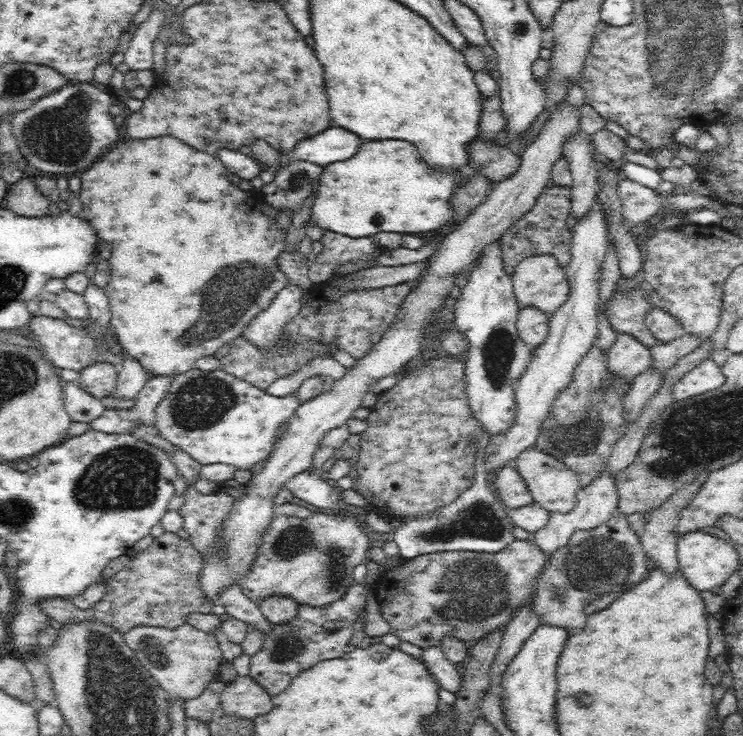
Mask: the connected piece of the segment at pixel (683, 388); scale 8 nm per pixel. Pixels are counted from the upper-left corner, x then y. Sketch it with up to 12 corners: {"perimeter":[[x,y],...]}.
{"perimeter":[[706,357],[672,388],[674,401],[717,390],[724,374]]}

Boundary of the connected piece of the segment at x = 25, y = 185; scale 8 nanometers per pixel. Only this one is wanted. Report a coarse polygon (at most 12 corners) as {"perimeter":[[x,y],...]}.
{"perimeter":[[30,177],[10,185],[2,204],[18,216],[48,216],[49,198]]}

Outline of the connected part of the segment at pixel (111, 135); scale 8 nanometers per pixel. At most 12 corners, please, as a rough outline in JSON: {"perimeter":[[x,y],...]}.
{"perimeter":[[70,81],[11,120],[28,165],[90,168],[118,140],[110,94]]}

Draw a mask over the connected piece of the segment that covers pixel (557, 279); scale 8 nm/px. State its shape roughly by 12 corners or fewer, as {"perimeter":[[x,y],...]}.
{"perimeter":[[550,254],[521,260],[511,277],[522,308],[552,316],[568,277]]}

